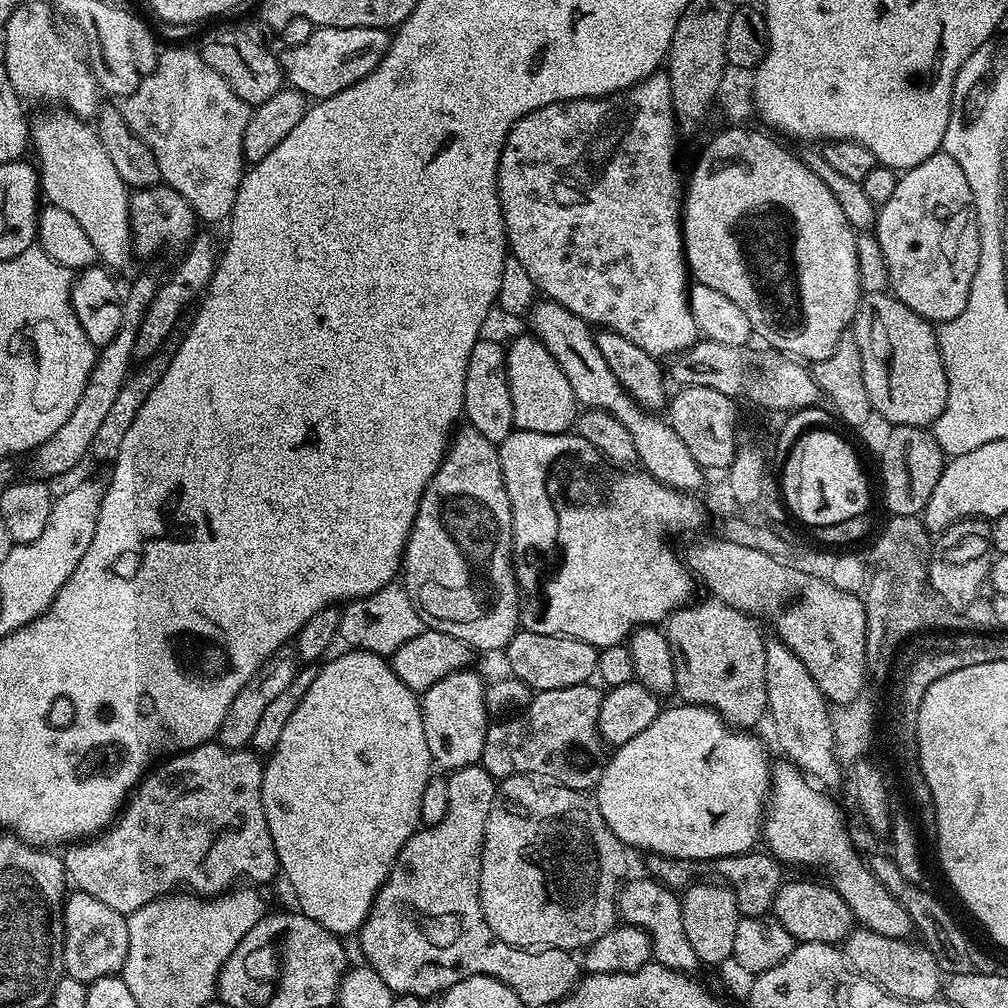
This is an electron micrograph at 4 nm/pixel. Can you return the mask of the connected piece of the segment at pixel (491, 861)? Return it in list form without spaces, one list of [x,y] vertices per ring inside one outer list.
[[[531,775],[512,776],[501,779],[496,786],[496,797],[490,806],[490,814],[486,818],[486,830],[484,831],[484,845],[482,846],[482,858],[480,859],[480,905],[482,914],[490,926],[490,930],[502,942],[506,942],[512,948],[527,948],[539,950],[542,948],[564,948],[567,952],[575,953],[577,950],[589,948],[602,934],[606,934],[618,924],[618,897],[620,889],[625,883],[628,872],[629,849],[606,826],[596,801],[591,795],[579,792],[573,788],[567,788],[565,784],[548,782],[545,788],[539,788],[537,781]]]

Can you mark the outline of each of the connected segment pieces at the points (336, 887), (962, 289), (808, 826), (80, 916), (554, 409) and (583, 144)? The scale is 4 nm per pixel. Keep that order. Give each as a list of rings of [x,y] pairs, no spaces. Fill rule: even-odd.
[[[359,650],[342,652],[344,653],[341,656],[333,655],[323,665],[325,668],[321,667],[317,671],[314,682],[310,682],[310,690],[306,690],[306,694],[302,694],[302,702],[298,702],[298,710],[290,714],[290,722],[286,722],[286,727],[278,738],[278,746],[267,757],[262,778],[262,806],[266,810],[266,822],[270,826],[270,838],[274,838],[274,850],[280,863],[279,871],[288,879],[288,884],[296,895],[295,907],[303,912],[306,918],[318,922],[318,926],[330,930],[335,936],[347,938],[351,932],[352,935],[359,933],[402,846],[406,846],[408,839],[421,827],[422,792],[426,790],[426,782],[434,775],[434,761],[430,746],[426,746],[417,693],[411,692],[402,682],[402,678],[394,674],[391,663],[383,655]]]
[[[943,150],[936,152],[926,162],[907,169],[897,179],[894,192],[886,196],[876,214],[874,235],[882,246],[882,258],[888,267],[888,288],[914,314],[929,322],[943,322],[958,318],[966,310],[966,298],[970,298],[970,286],[978,270],[980,257],[980,231],[976,225],[976,211],[972,205],[970,182],[962,174],[962,166]]]
[[[773,763],[770,768],[770,791],[766,801],[766,819],[762,824],[762,840],[767,851],[781,865],[797,864],[800,868],[817,868],[825,872],[827,883],[850,906],[857,925],[886,934],[886,938],[909,939],[914,925],[910,914],[878,882],[866,860],[856,853],[848,824],[840,808],[831,800],[827,791],[814,786],[794,764]]]
[[[79,890],[69,891],[62,905],[63,975],[89,985],[103,976],[120,974],[129,945],[127,920],[125,913],[106,906],[106,902]]]
[[[523,334],[506,348],[510,402],[514,406],[514,425],[522,432],[558,434],[568,432],[576,423],[578,405],[562,366],[554,362],[550,350],[542,346],[537,336]]]
[[[653,74],[627,92],[615,96],[601,96],[599,100],[559,100],[557,104],[542,106],[537,112],[526,114],[513,124],[506,138],[504,149],[500,152],[496,179],[500,188],[500,209],[504,215],[504,233],[508,235],[510,256],[522,264],[535,287],[547,299],[566,306],[570,314],[582,318],[588,325],[622,334],[622,338],[630,338],[634,346],[642,346],[646,354],[657,358],[671,358],[678,352],[684,352],[698,339],[694,314],[688,309],[690,273],[688,261],[684,258],[682,176],[680,180],[680,172],[676,169],[676,131],[678,125],[676,112],[672,109],[668,77]]]

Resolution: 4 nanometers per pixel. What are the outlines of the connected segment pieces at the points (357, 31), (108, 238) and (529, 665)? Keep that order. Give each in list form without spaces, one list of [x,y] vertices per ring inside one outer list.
[[[313,27],[310,38],[302,46],[283,49],[285,81],[313,101],[325,100],[373,72],[382,62],[389,43],[389,33],[382,28]]]
[[[59,106],[51,110],[53,112],[44,112],[37,120],[35,117],[30,124],[30,144],[34,152],[36,148],[35,159],[38,161],[43,199],[49,205],[66,210],[83,227],[91,245],[97,250],[101,265],[112,270],[124,268],[134,260],[132,223],[128,209],[130,189],[122,182],[122,178],[118,178],[118,170],[114,170],[114,162],[110,162],[102,142],[96,137],[95,127],[87,119],[75,116],[73,112]]]
[[[520,630],[509,642],[506,655],[508,655],[509,668],[507,671],[522,681],[533,693],[586,684],[596,676],[598,649],[578,638],[534,634]]]

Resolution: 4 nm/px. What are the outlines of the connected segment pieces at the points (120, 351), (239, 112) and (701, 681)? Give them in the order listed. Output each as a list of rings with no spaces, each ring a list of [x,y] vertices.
[[[140,276],[129,288],[126,288],[122,296],[122,326],[118,334],[110,338],[108,345],[97,351],[96,361],[90,370],[90,378],[82,390],[82,398],[78,398],[78,406],[74,406],[74,414],[66,418],[63,426],[54,434],[50,434],[50,438],[46,438],[46,442],[42,442],[39,448],[35,449],[31,457],[33,477],[52,482],[55,476],[64,476],[67,472],[74,471],[83,462],[84,455],[88,456],[91,453],[95,434],[101,429],[110,406],[118,397],[118,392],[133,367],[138,326],[142,326],[142,318],[146,310],[150,310],[150,302],[154,302],[157,287],[158,280],[154,277]]]
[[[168,48],[156,57],[154,70],[134,90],[134,94],[123,97],[122,111],[126,126],[150,146],[158,162],[158,170],[163,183],[172,188],[196,211],[197,217],[204,220],[227,221],[234,210],[240,184],[244,180],[246,161],[242,138],[246,134],[246,122],[250,122],[252,108],[230,90],[226,78],[214,70],[200,57],[199,51],[192,48]]]
[[[715,598],[697,599],[689,602],[666,621],[668,645],[674,658],[675,695],[686,704],[702,704],[713,708],[722,717],[725,725],[737,730],[752,730],[760,719],[765,719],[768,711],[766,694],[766,654],[765,637],[756,629],[757,621],[746,612],[726,606],[726,602]]]

